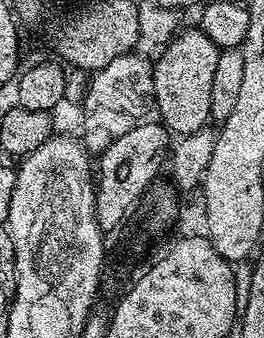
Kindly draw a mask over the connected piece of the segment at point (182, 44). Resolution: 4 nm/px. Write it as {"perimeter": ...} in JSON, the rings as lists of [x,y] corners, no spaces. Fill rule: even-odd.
{"perimeter":[[[179,30],[153,60],[153,102],[158,107],[159,120],[171,134],[181,137],[198,132],[210,118],[212,77],[215,76],[220,48],[202,30]]]}

